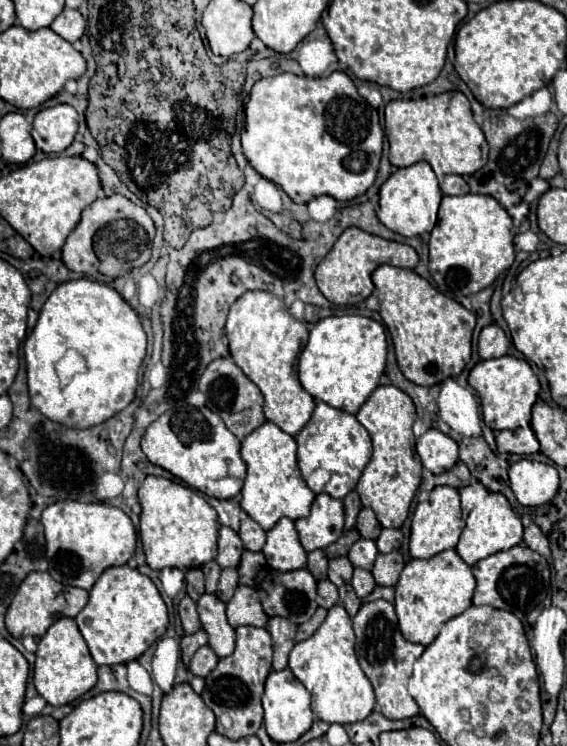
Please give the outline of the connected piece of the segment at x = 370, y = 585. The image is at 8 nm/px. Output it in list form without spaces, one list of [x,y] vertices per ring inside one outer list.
[[[354,569],[352,587],[354,587],[354,591],[356,591],[358,597],[366,597],[376,587],[376,581],[374,581],[374,577],[372,577],[370,571],[366,571],[366,569]]]

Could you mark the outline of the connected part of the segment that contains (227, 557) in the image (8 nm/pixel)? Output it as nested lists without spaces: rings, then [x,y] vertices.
[[[220,527],[216,563],[222,569],[224,567],[238,567],[240,557],[242,557],[242,551],[244,551],[244,545],[242,545],[242,539],[238,537],[238,533],[232,531],[230,527]]]

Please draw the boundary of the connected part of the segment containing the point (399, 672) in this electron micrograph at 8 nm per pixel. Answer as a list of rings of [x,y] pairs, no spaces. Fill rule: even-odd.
[[[390,601],[364,603],[358,615],[352,619],[352,623],[356,633],[356,657],[376,691],[376,709],[388,719],[408,719],[418,715],[420,709],[416,701],[410,697],[406,683],[412,675],[414,661],[424,653],[424,645],[410,643],[402,637],[398,629],[396,611]]]

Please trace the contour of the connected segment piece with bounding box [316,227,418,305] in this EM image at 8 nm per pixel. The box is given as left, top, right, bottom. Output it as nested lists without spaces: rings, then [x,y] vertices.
[[[348,227],[338,241],[334,243],[332,251],[318,263],[316,267],[316,283],[318,289],[322,291],[322,295],[336,305],[356,305],[360,301],[364,301],[374,285],[372,285],[372,271],[382,265],[382,263],[390,263],[396,267],[404,267],[404,269],[414,269],[418,265],[418,255],[410,245],[404,243],[396,243],[396,241],[386,241],[378,235],[366,233],[358,227]]]

